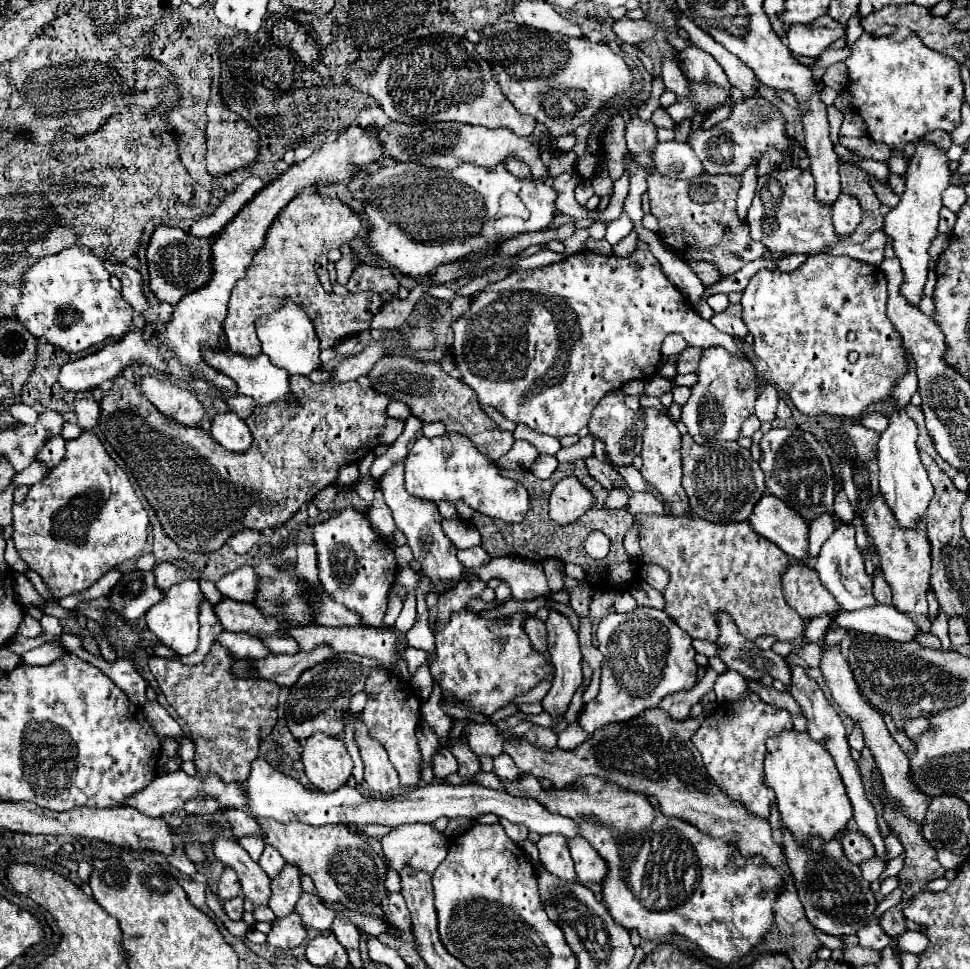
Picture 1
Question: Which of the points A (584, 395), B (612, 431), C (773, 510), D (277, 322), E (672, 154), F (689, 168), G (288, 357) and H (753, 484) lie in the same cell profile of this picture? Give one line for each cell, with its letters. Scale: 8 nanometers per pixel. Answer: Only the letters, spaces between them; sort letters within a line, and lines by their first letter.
A
B
C
D G
E F
H

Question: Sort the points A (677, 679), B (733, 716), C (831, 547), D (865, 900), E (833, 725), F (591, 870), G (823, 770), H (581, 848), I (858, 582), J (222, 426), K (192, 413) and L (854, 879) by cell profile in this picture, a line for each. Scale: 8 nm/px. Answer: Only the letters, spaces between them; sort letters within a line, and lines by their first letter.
A
B
C I
D L
E
F H
G
J
K

